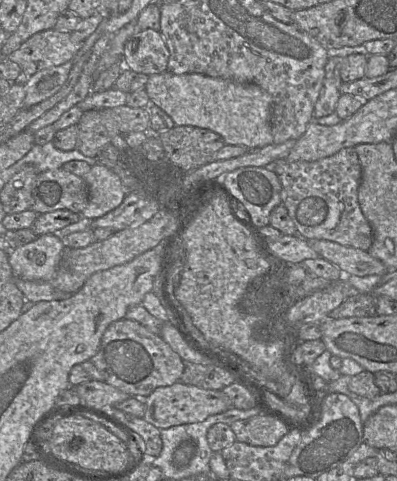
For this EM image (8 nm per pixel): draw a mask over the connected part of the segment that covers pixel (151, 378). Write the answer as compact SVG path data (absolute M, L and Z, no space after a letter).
M124 318L108 326L91 361L107 384L140 399L146 398L158 387L178 382L186 364L160 335L152 333L137 321Z

